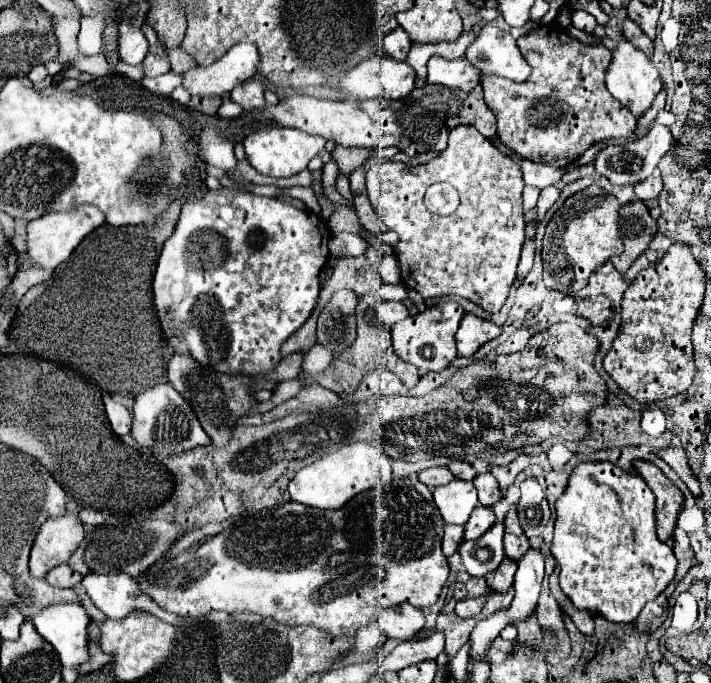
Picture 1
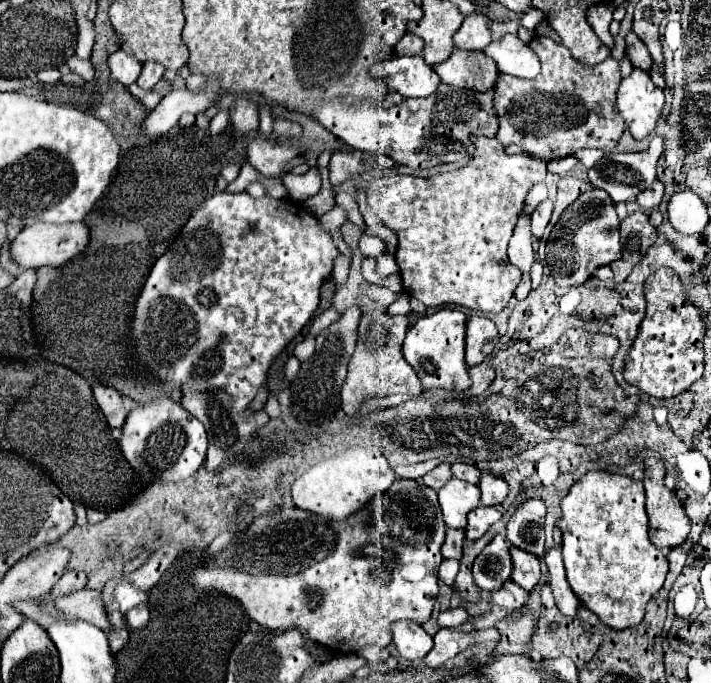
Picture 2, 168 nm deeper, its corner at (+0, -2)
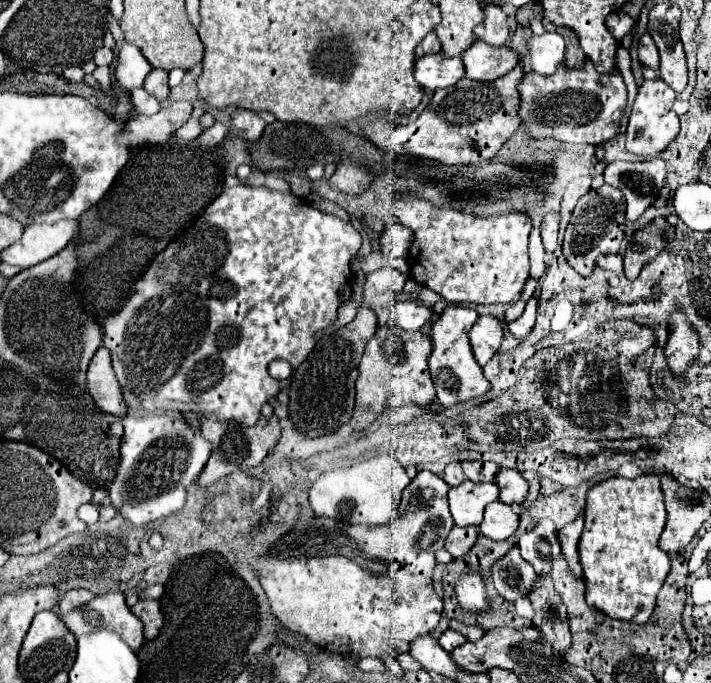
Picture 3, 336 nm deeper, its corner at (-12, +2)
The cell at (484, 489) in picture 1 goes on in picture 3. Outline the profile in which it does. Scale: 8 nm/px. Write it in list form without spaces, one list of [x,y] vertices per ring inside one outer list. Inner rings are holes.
[[[500,469],[496,483],[500,487],[500,501],[506,505],[520,505],[526,499],[528,483],[514,469]]]

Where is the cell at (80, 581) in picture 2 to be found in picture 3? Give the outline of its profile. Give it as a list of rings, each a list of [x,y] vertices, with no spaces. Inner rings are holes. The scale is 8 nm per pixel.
[[[72,589],[72,591],[68,591],[66,595],[64,595],[64,599],[60,601],[60,611],[70,611],[70,609],[76,609],[76,607],[80,607],[80,605],[84,605],[84,603],[88,603],[90,599],[94,597],[94,593],[92,591],[88,591],[88,589]]]

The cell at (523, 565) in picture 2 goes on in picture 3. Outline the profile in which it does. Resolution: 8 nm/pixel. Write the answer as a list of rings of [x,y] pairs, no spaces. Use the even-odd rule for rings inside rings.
[[[550,575],[544,579],[536,579],[536,585],[532,587],[532,593],[528,593],[528,599],[536,609],[534,625],[542,631],[544,641],[556,653],[562,653],[570,645],[568,615],[560,595],[556,595],[554,591]]]

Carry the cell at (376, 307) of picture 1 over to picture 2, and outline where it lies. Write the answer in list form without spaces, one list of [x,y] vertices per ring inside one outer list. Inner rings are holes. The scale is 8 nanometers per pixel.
[[[386,313],[378,319],[364,317],[358,327],[358,345],[348,363],[348,377],[342,385],[342,409],[348,417],[354,417],[362,401],[372,397],[384,397],[394,393],[420,395],[422,385],[414,369],[404,361],[402,343],[408,331],[408,317],[388,317]]]

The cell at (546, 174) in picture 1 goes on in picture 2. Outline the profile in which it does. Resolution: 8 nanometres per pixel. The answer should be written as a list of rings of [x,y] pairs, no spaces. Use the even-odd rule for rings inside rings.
[[[544,183],[534,185],[532,191],[530,191],[528,197],[526,197],[526,203],[524,203],[524,209],[522,209],[522,211],[528,213],[528,215],[532,215],[534,209],[536,209],[546,197],[548,197],[548,189],[546,189],[546,185],[544,185]]]

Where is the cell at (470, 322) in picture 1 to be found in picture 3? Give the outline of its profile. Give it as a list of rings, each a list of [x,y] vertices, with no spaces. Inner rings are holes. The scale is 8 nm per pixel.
[[[480,315],[468,337],[478,365],[486,365],[500,349],[500,343],[504,339],[504,327],[494,315]]]

